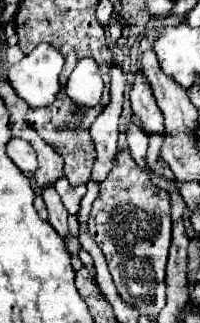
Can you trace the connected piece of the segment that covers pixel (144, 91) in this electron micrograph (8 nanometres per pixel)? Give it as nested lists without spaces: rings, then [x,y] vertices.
[[[135,76],[135,84],[131,88],[131,108],[133,108],[133,114],[141,120],[141,126],[147,134],[165,136],[163,114],[157,108],[151,86],[143,76]]]

